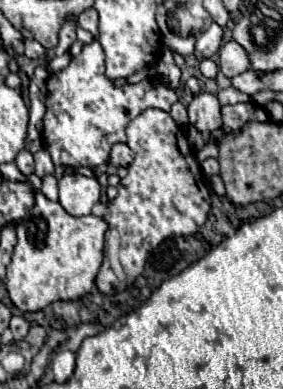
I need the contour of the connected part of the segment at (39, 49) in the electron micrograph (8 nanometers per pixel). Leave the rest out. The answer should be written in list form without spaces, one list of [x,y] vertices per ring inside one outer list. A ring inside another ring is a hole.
[[[26,39],[26,41],[24,41],[24,45],[26,45],[24,55],[26,55],[26,57],[30,57],[30,59],[40,59],[40,57],[46,53],[46,49],[44,49],[36,39]]]

